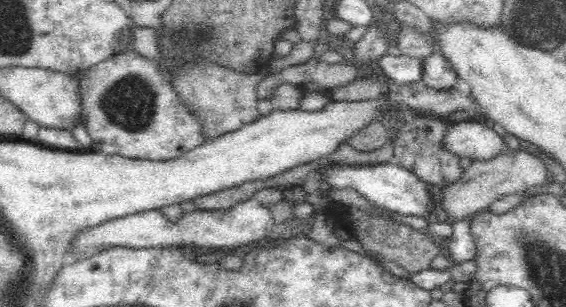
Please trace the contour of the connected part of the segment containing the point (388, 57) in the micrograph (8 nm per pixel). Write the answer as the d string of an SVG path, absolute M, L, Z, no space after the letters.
M395 50L379 58L379 65L384 71L384 79L405 85L422 79L426 59L402 55Z

